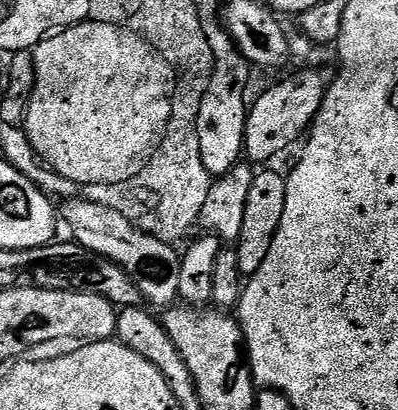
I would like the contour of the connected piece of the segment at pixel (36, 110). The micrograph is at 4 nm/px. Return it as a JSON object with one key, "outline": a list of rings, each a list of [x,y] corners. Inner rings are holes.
{"outline":[[[87,19],[83,24],[74,24],[71,28],[57,31],[55,34],[44,37],[32,52],[36,81],[34,94],[30,98],[28,114],[24,117],[23,127],[28,133],[28,140],[32,144],[37,156],[52,171],[57,172],[62,178],[74,182],[78,186],[89,184],[117,184],[134,178],[150,162],[156,153],[156,147],[162,142],[164,131],[168,129],[170,114],[172,113],[172,97],[178,87],[178,76],[171,64],[137,32],[127,26],[118,24],[103,24],[97,20]]]}

